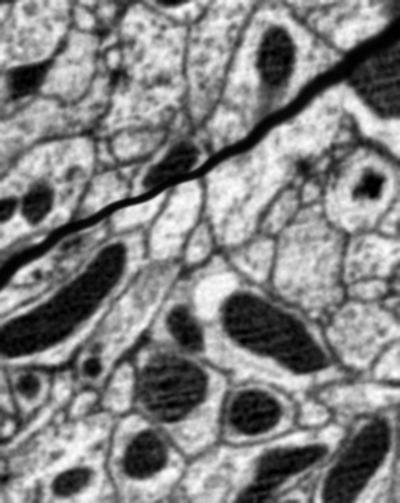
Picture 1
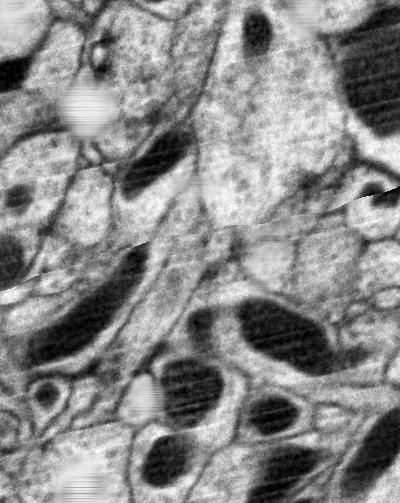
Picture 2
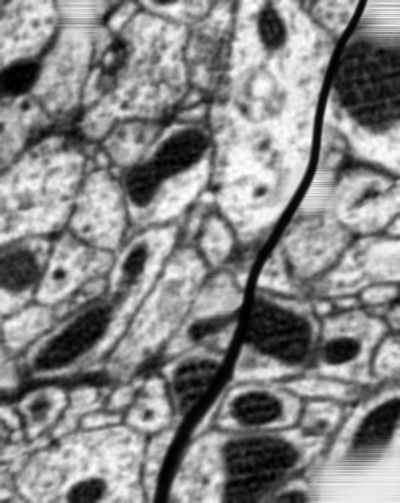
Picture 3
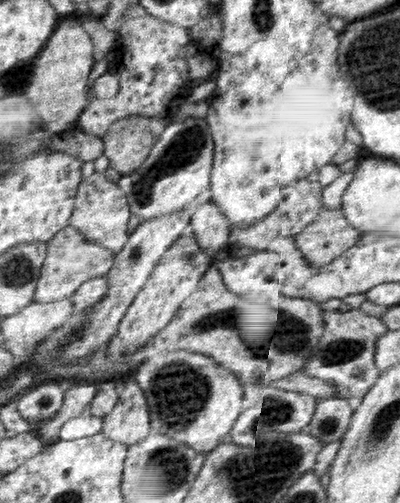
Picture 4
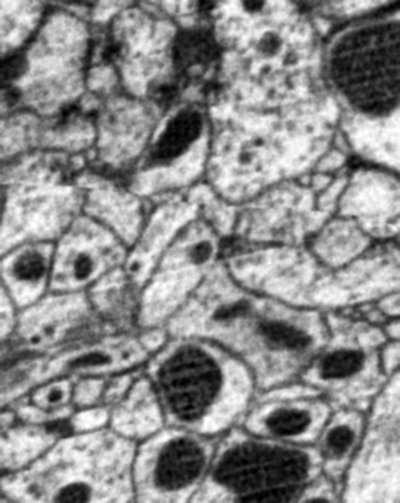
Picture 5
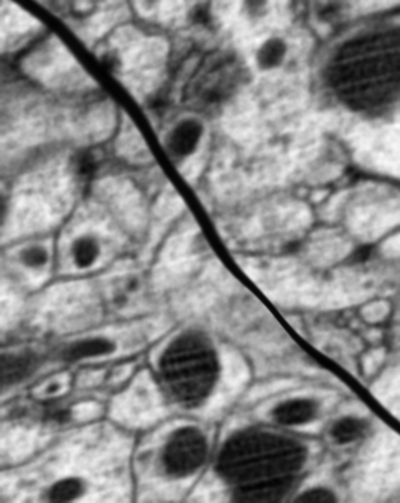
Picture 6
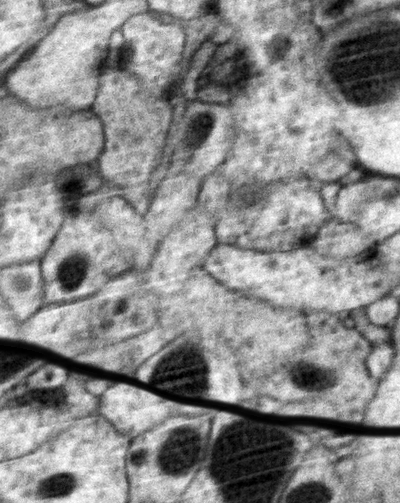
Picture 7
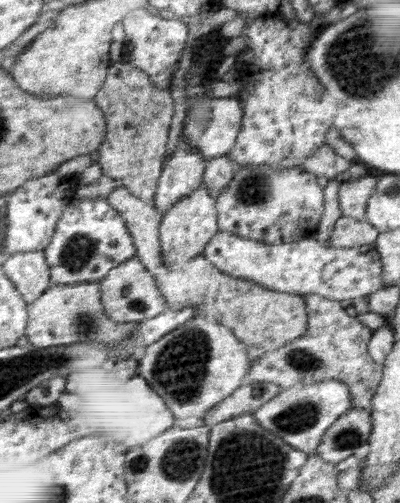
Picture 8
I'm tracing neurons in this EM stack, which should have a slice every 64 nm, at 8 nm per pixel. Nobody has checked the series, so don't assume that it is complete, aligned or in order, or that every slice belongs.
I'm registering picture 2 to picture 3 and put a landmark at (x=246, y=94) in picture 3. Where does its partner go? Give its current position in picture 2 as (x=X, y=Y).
(x=231, y=88)

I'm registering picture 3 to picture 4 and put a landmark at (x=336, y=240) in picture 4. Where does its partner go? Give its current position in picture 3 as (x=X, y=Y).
(x=331, y=240)

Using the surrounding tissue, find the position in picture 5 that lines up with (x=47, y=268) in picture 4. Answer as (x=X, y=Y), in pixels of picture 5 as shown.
(x=57, y=262)

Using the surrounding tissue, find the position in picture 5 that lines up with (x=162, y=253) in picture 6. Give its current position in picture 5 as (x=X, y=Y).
(x=163, y=263)

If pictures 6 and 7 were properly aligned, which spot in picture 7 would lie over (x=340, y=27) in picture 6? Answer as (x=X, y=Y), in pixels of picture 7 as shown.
(x=345, y=24)

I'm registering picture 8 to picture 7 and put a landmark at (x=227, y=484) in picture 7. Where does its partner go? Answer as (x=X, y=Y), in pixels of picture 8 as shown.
(x=225, y=496)

